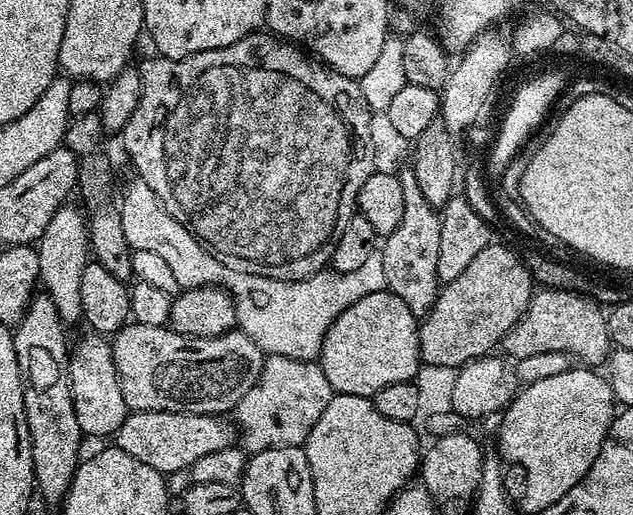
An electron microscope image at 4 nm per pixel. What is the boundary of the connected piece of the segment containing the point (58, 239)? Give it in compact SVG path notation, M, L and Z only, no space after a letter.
M62 205L53 215L42 237L36 242L40 259L41 288L52 299L52 303L56 303L56 311L60 311L60 319L64 323L82 321L80 278L83 277L84 267L88 263L88 218L85 212L75 205Z

